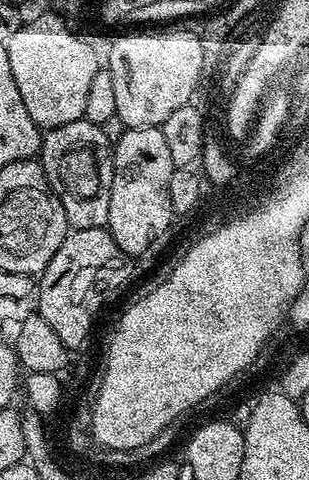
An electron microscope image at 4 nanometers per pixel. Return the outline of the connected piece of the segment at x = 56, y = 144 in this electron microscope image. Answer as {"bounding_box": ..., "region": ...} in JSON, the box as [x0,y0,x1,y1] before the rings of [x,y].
{"bounding_box":[40,120,114,230],"region":[[[85,120],[45,131],[40,151],[42,170],[52,192],[60,200],[70,230],[108,227],[108,204],[112,200],[114,148],[101,126]]]}

